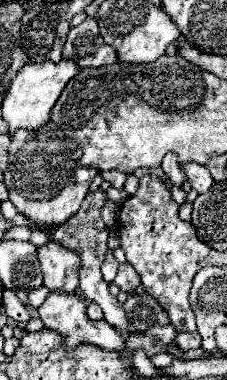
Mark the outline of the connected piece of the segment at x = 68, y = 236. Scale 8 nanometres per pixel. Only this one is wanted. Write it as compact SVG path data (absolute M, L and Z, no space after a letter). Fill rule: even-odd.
M98 188L94 192L88 192L88 196L84 200L84 206L68 222L64 222L62 226L58 226L52 232L52 238L58 244L64 244L66 248L72 248L80 256L80 272L78 274L80 274L80 290L82 290L84 298L88 302L96 302L102 308L104 320L108 324L112 324L114 328L120 328L120 330L134 332L130 328L126 316L124 316L122 304L116 300L116 296L110 296L108 284L106 284L106 280L102 278L102 272L100 272L100 268L102 268L102 264L106 260L106 252L108 252L108 228L106 228L106 224L104 224L104 220L100 216L104 204L106 204L106 194L104 194L102 188Z

